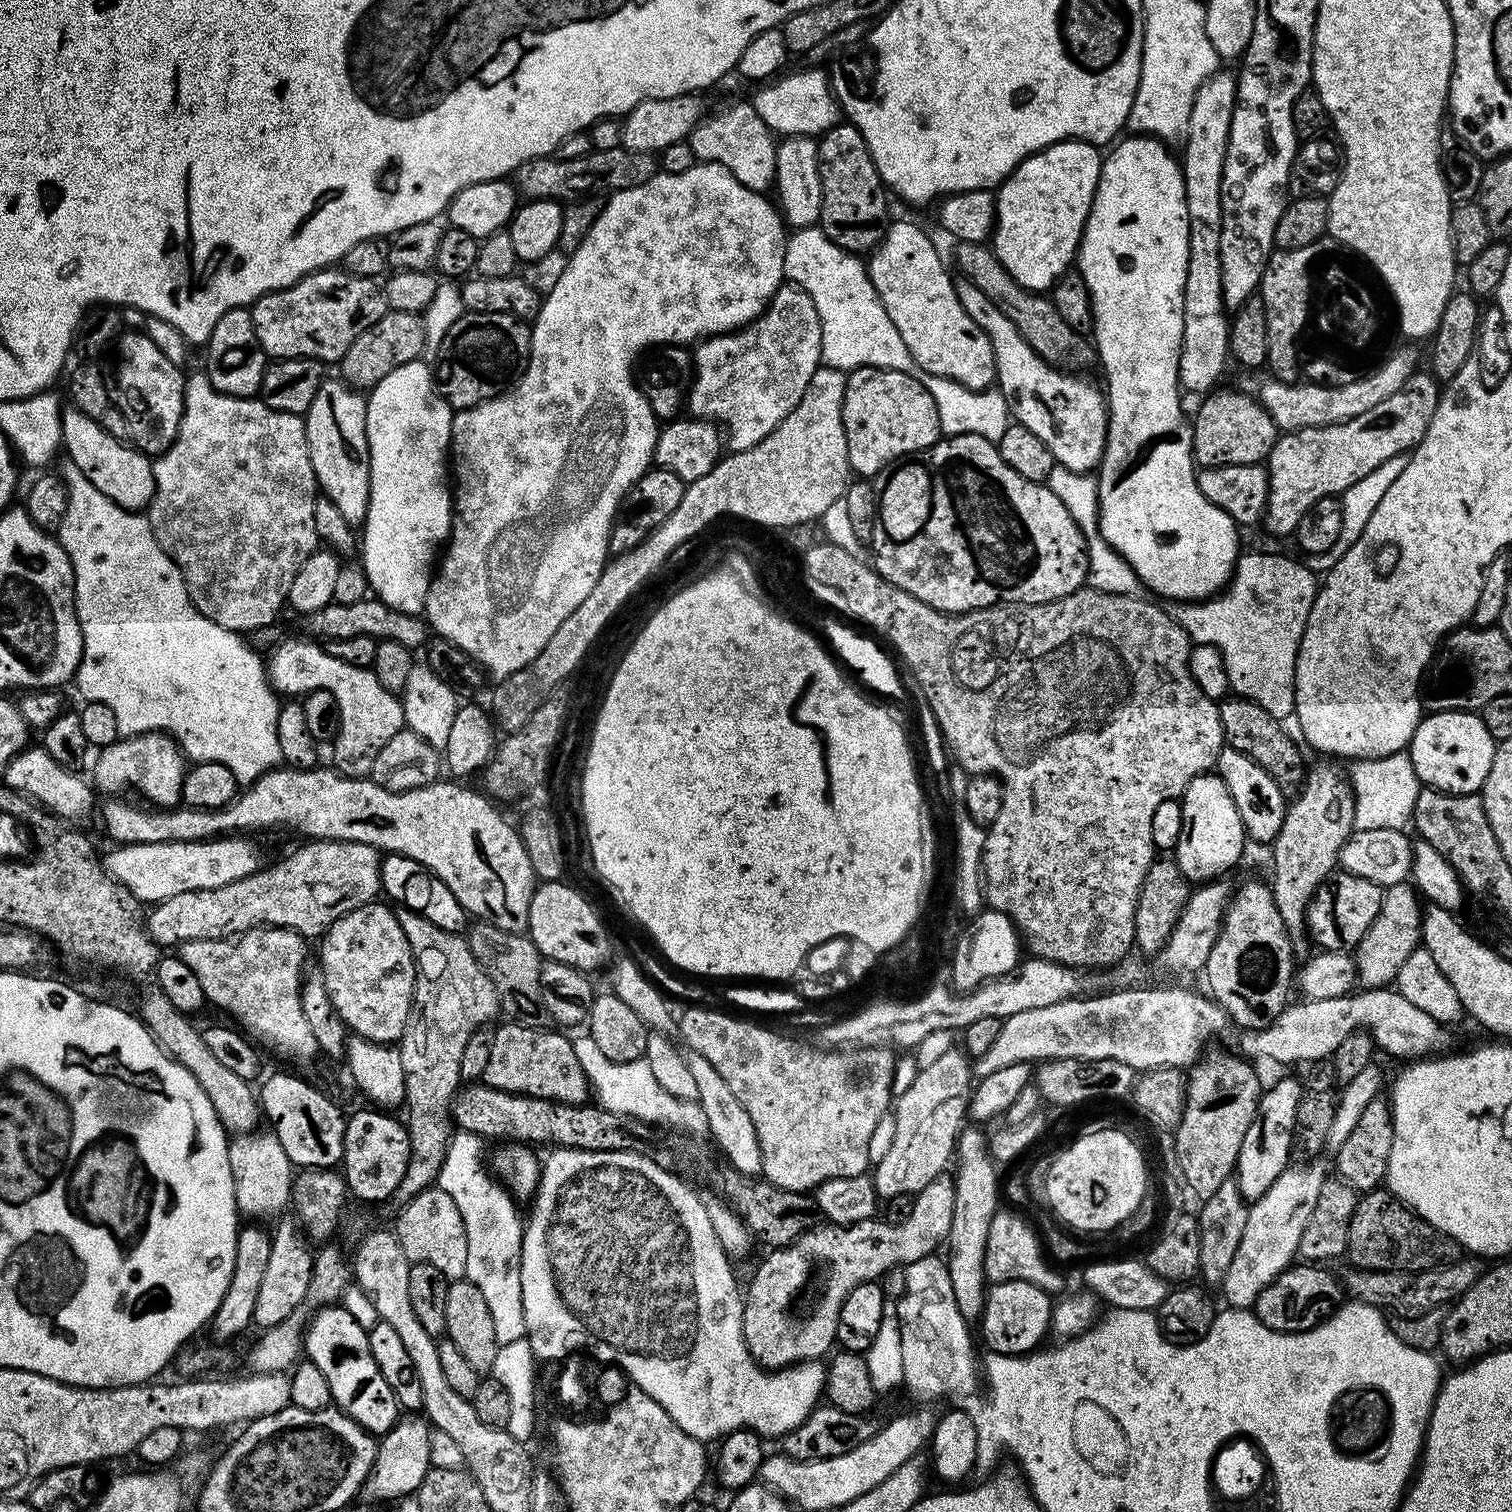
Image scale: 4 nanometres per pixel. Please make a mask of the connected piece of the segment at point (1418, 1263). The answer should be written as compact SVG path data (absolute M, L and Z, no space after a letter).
M1373 1190L1363 1193L1356 1201L1356 1209L1350 1218L1346 1253L1347 1259L1352 1259L1351 1267L1379 1272L1421 1272L1461 1259L1462 1249L1454 1238L1430 1226L1430 1222L1403 1204L1387 1204L1383 1195L1383 1191Z

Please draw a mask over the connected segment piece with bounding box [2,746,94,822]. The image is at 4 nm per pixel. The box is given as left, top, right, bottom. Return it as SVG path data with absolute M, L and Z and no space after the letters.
M29 746L24 751L18 753L6 766L2 774L2 780L7 787L20 792L23 796L28 796L35 800L37 804L47 808L54 816L59 816L65 822L80 820L83 816L88 816L92 812L92 792L94 788L80 777L79 771L60 766L46 752L42 746Z

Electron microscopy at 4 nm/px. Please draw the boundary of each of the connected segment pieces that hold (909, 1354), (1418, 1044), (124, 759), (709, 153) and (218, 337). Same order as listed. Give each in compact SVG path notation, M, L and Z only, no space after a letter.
M933 1254L919 1258L903 1269L904 1293L895 1301L902 1334L903 1387L916 1402L932 1402L952 1396L978 1370L978 1356L972 1353L969 1323L958 1310L954 1286L950 1286L947 1263Z
M1369 988L1348 993L1347 996L1320 1000L1301 1000L1302 1002L1289 1003L1282 1014L1265 1028L1249 1029L1240 1036L1240 1046L1246 1052L1247 1057L1260 1056L1276 1062L1288 1064L1290 1062L1312 1062L1314 1060L1329 1059L1343 1039L1354 1031L1364 1029L1371 1033L1373 1043L1388 1054L1405 1060L1416 1060L1429 1056L1437 1056L1449 1051L1452 1044L1452 1036L1449 1029L1420 1010L1415 1004L1410 1003L1394 988Z
M157 730L142 732L139 736L126 736L99 749L97 756L100 757L96 760L94 784L99 791L101 788L104 792L112 792L108 794L124 794L127 788L133 788L149 800L149 805L160 810L171 810L181 803L186 757L169 733Z
M751 103L736 104L717 116L709 115L696 125L696 129L687 138L694 150L697 161L705 164L721 164L742 186L761 194L773 187L776 178L776 146L777 137L758 118Z
M248 308L226 310L214 326L206 345L208 365L206 371L214 390L227 396L255 397L262 386L264 371L268 369L270 357L264 353L254 334L254 322Z

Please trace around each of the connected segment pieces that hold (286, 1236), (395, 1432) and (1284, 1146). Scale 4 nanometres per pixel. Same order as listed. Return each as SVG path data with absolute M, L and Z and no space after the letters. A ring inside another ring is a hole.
M295 1223L284 1224L277 1232L271 1233L270 1259L262 1277L262 1286L258 1289L258 1298L254 1305L253 1325L263 1330L270 1326L278 1326L300 1305L306 1296L306 1286L310 1286L312 1273L313 1249L303 1231ZM293 1224L293 1225L292 1225Z
M401 1415L396 1425L379 1437L374 1466L360 1487L359 1499L380 1504L383 1500L400 1500L403 1496L411 1497L419 1492L429 1468L433 1467L430 1454L432 1431L423 1415Z
M1280 1080L1273 1088L1265 1087L1260 1093L1256 1116L1250 1122L1238 1150L1234 1183L1245 1202L1255 1202L1274 1186L1274 1182L1289 1167L1288 1155L1294 1152L1296 1111L1302 1095L1302 1084L1296 1080Z

